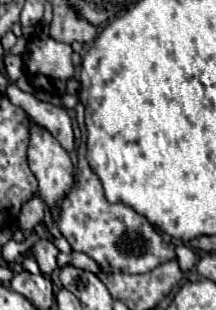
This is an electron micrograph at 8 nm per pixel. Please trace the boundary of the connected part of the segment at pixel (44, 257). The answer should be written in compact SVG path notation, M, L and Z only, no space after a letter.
M40 240L34 248L30 248L30 252L34 254L34 258L36 258L38 266L40 266L40 272L44 276L50 276L54 270L58 270L56 260L58 260L60 250L50 240Z

